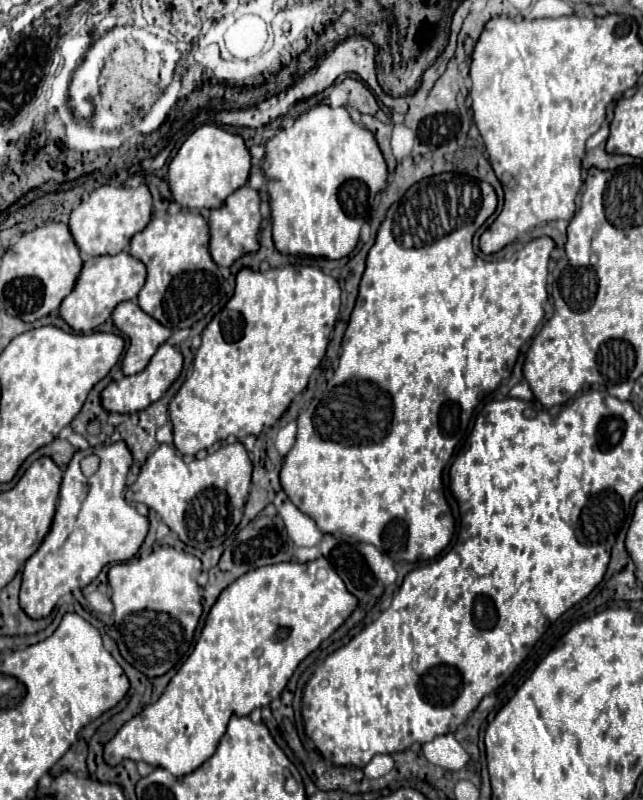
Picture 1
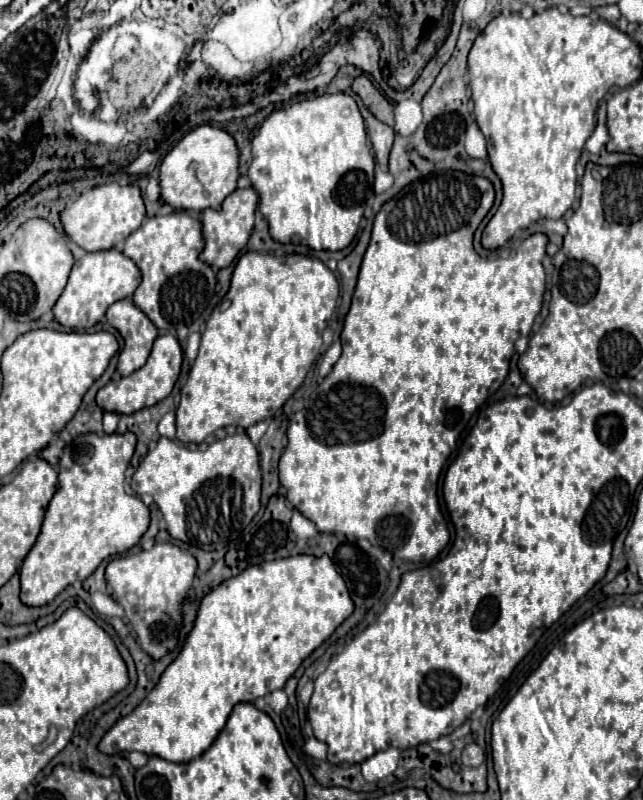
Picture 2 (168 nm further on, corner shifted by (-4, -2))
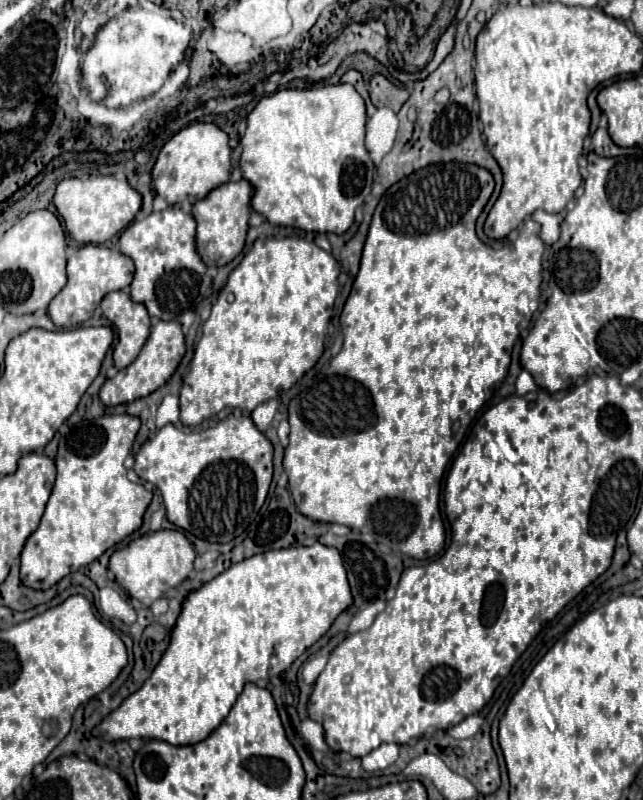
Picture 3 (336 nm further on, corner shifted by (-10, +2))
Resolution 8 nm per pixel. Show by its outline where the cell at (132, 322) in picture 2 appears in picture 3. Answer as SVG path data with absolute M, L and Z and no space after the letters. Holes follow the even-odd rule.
M129 290L111 292L101 302L103 314L117 326L119 344L115 346L113 360L119 370L127 368L145 346L151 332L151 318L145 304L133 302Z

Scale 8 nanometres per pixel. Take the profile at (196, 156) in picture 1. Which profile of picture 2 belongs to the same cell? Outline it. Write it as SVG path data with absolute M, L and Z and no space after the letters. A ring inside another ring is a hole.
M209 124L191 130L171 152L161 160L159 166L159 186L161 202L173 208L185 210L205 210L219 208L221 202L237 188L239 180L239 150L235 140Z

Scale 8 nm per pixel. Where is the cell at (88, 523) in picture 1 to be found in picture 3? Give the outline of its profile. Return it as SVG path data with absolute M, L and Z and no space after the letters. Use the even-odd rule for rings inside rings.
M111 414L75 424L59 442L57 480L39 528L21 552L21 580L27 588L49 590L61 578L95 562L105 550L141 528L151 492L127 478L123 466L139 432L139 418Z

